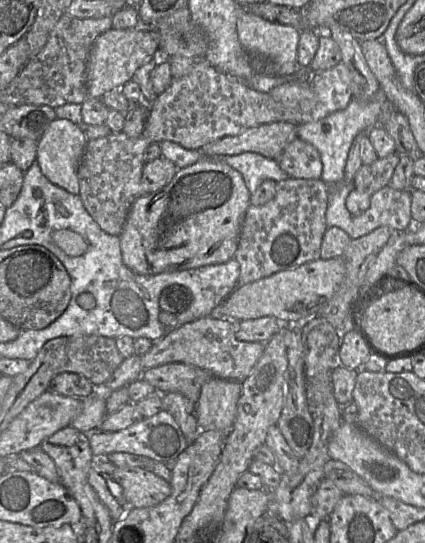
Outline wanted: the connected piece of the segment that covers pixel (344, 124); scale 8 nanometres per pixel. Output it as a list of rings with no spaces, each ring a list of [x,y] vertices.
[[[382,90],[368,102],[352,100],[349,105],[340,111],[334,112],[320,120],[297,125],[298,138],[312,144],[320,153],[323,169],[321,179],[328,186],[328,207],[326,211],[327,227],[338,227],[350,234],[352,219],[354,218],[346,207],[349,193],[355,189],[354,183],[347,182],[344,170],[350,148],[359,134],[366,134],[380,124],[380,114],[387,98]]]

